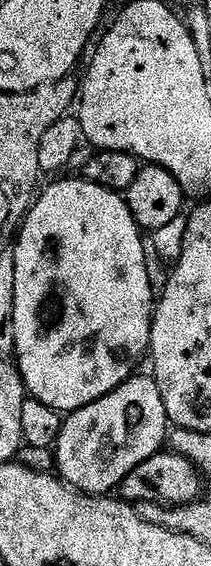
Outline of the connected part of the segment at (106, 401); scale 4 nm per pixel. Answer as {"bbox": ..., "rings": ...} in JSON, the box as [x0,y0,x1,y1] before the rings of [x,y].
{"bbox":[54,377,170,495],"rings":[[[130,377],[97,402],[91,402],[71,411],[63,419],[60,435],[54,447],[57,466],[55,469],[58,471],[59,477],[72,489],[79,490],[81,494],[111,495],[123,482],[124,477],[130,472],[134,472],[136,462],[150,460],[150,456],[159,454],[165,449],[166,439],[170,434],[166,404],[162,404],[162,392],[158,392],[155,377],[147,377]]]}

